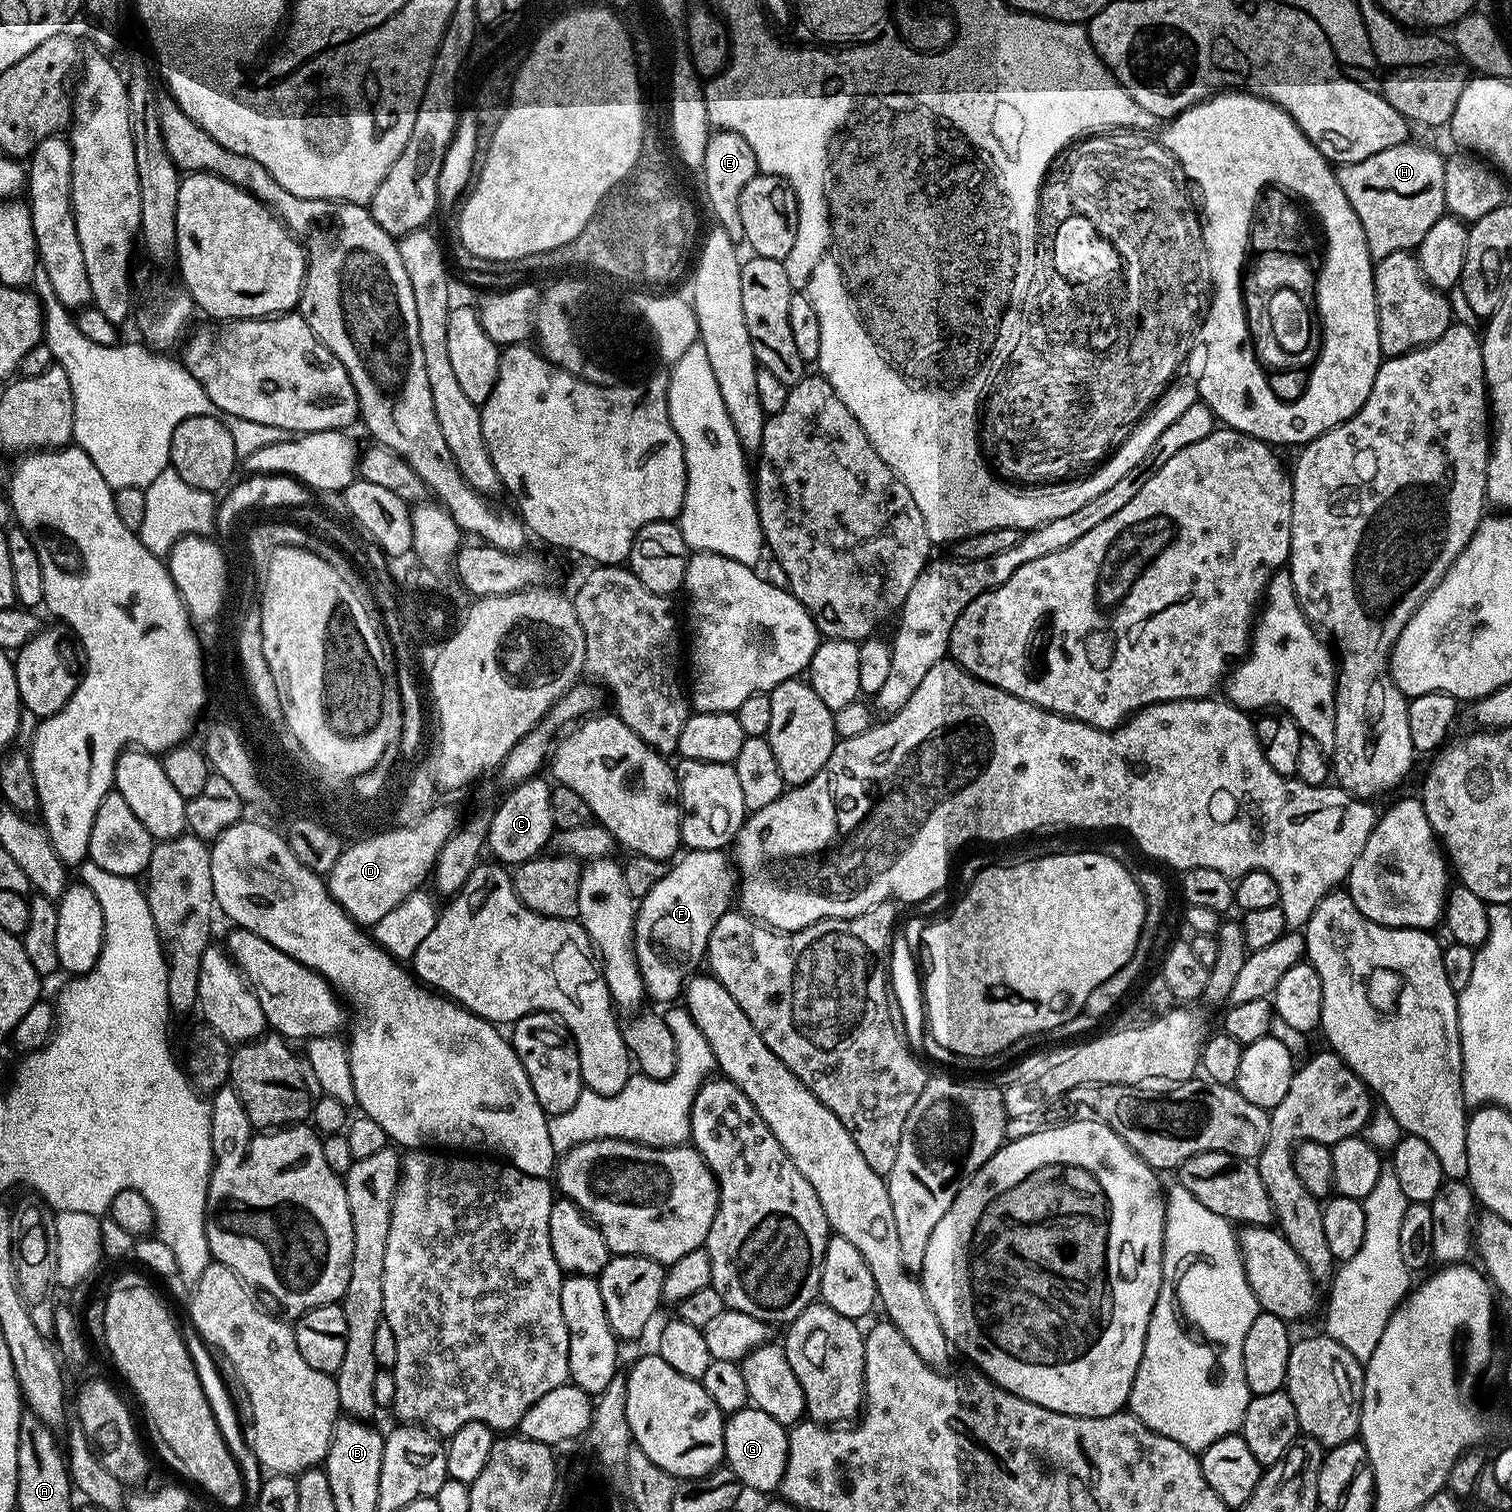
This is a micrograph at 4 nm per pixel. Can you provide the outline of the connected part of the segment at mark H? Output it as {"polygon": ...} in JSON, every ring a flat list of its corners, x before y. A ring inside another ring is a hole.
{"polygon":[[1412,143,1383,148,1362,162,1341,164,1335,169,1342,194,1346,194,1350,206,1354,206,1354,214,1358,214,1358,222,1362,222,1373,261,1386,258,1386,254,1419,249,1430,226,1446,212,1445,157,1432,148]]}

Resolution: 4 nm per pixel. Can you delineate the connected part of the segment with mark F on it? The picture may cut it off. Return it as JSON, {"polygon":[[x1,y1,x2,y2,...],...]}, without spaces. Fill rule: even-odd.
{"polygon":[[688,850,669,867,667,874,638,900,634,947,640,976,644,980,644,991,651,999,653,996,656,1000,672,1000,683,993,690,977,699,969,696,967,705,959,710,930,714,930,718,918,722,918,733,907,737,892,738,873,727,851]]}

